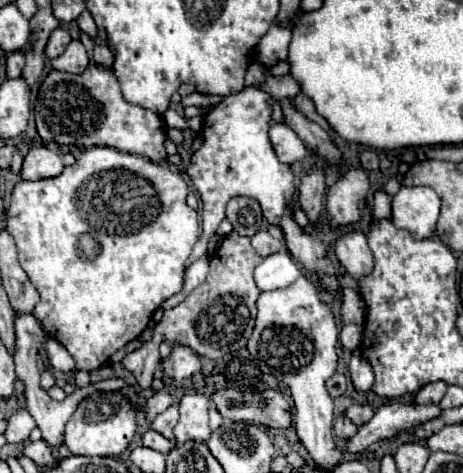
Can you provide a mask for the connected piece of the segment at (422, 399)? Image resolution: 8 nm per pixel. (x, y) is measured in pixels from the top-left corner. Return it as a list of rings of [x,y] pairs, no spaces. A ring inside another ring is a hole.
[[[433,382],[433,384],[427,384],[423,386],[417,394],[415,394],[415,402],[417,404],[439,404],[443,394],[447,390],[447,384],[445,382]]]

